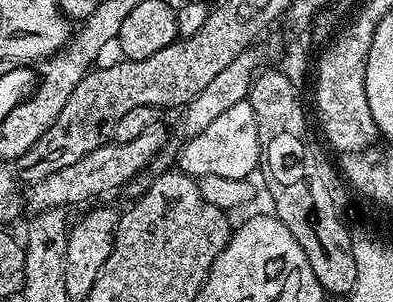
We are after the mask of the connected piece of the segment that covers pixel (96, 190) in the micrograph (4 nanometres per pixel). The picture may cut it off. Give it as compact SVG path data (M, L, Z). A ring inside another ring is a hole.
M160 124L157 126L154 126L153 128L149 128L149 132L143 132L141 136L136 136L133 140L125 140L124 142L117 142L117 141L109 141L105 143L101 148L93 148L93 152L89 152L89 156L81 156L81 160L76 160L74 164L68 164L66 168L60 168L58 172L53 172L53 176L45 176L45 180L37 180L36 182L30 183L26 187L27 190L27 198L25 194L25 206L27 209L27 206L29 209L31 209L30 213L32 215L40 214L41 212L45 212L46 210L60 210L62 208L68 208L67 206L75 206L78 204L78 202L91 202L94 203L96 200L94 198L99 198L102 196L102 194L111 194L114 192L114 190L119 189L121 186L125 185L126 182L131 181L133 178L137 177L139 172L146 168L148 165L149 167L154 163L155 157L160 154L160 152L164 149L163 146L167 142L167 130L165 128L166 125Z

